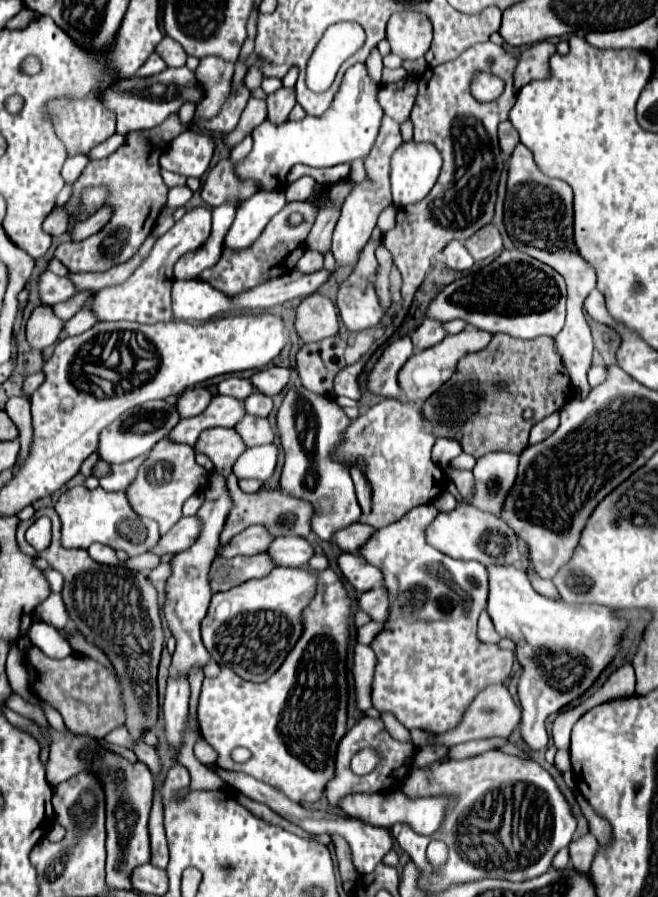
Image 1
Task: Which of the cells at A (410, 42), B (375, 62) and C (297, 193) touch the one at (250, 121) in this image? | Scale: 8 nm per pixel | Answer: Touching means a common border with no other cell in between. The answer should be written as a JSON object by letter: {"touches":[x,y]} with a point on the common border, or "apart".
{"A":"apart","B":"apart","C":"apart"}

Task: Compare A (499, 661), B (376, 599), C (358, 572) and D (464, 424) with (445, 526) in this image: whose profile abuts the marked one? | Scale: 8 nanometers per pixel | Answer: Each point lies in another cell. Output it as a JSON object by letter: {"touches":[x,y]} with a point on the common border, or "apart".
{"A":{"touches":[445,553]},"B":"apart","C":"apart","D":"apart"}

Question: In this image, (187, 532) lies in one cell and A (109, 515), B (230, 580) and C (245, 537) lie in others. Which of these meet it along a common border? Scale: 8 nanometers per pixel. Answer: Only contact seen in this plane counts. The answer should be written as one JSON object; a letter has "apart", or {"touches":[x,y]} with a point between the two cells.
{"A":{"touches":[156,543]},"B":"apart","C":"apart"}

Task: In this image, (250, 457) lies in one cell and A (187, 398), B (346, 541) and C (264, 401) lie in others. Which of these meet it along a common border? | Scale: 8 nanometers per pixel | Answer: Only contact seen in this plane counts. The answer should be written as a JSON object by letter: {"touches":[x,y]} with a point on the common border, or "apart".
{"A":"apart","B":"apart","C":"apart"}

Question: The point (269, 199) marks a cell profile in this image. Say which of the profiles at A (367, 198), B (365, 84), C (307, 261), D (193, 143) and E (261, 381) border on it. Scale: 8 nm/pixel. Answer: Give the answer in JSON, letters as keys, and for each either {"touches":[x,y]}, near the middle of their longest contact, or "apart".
{"A":"apart","B":{"touches":[273,190]},"C":"apart","D":"apart","E":"apart"}

